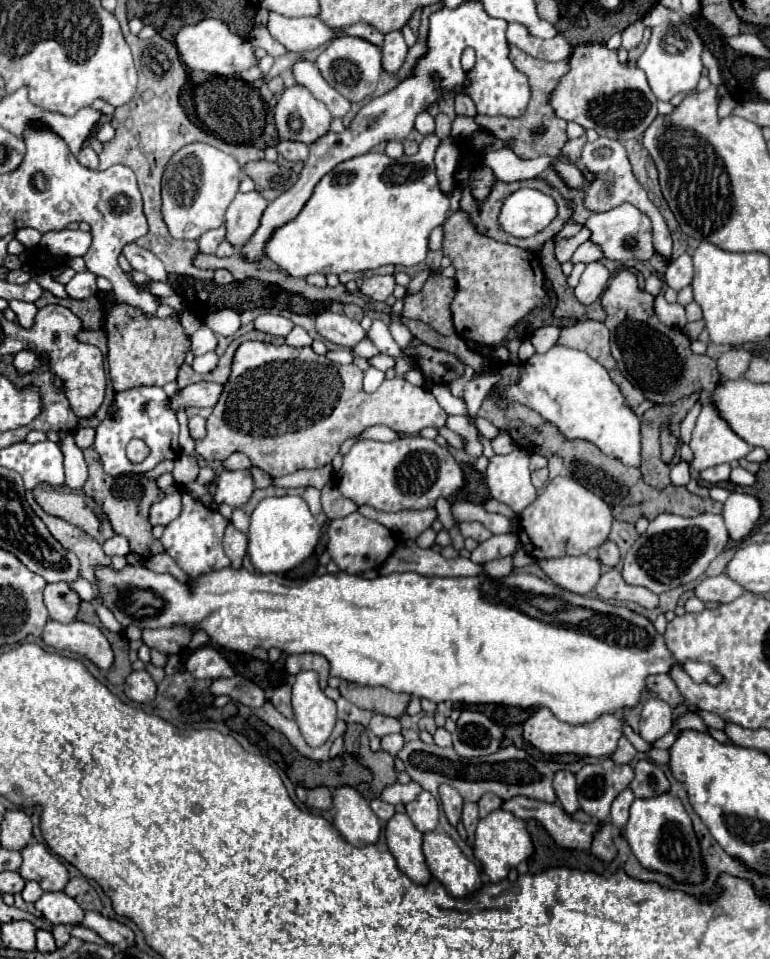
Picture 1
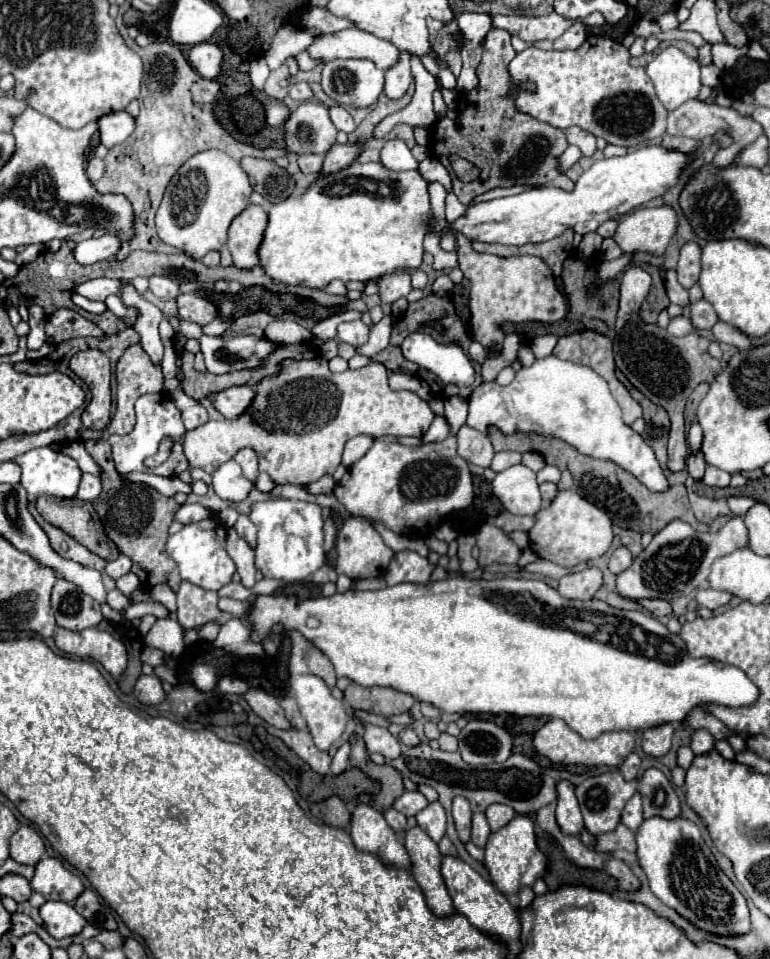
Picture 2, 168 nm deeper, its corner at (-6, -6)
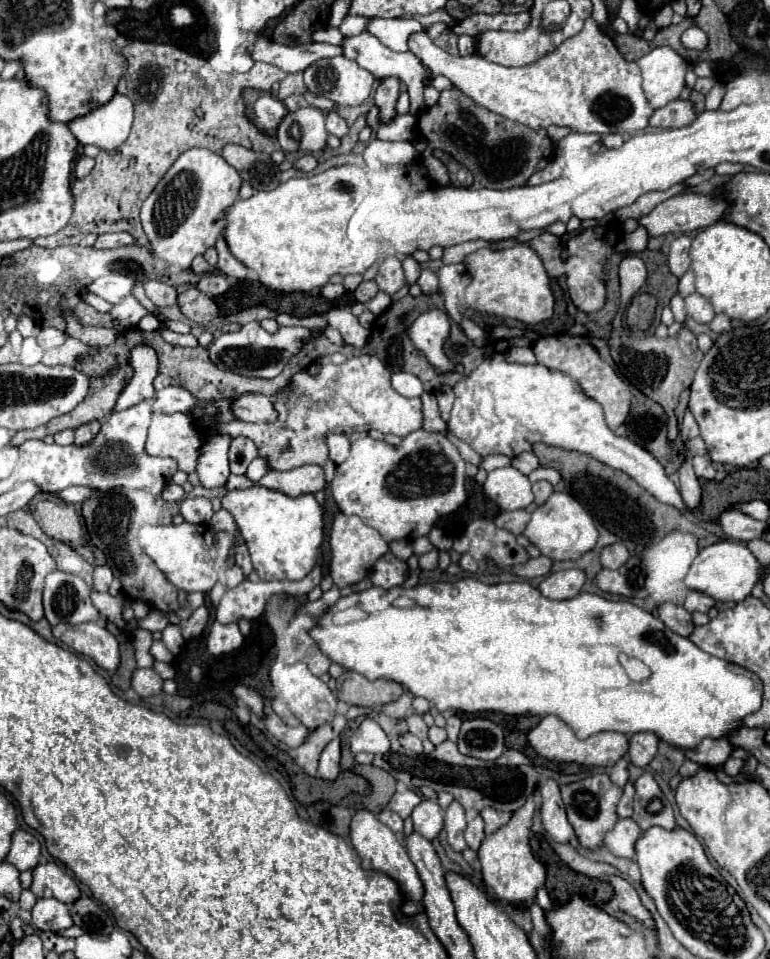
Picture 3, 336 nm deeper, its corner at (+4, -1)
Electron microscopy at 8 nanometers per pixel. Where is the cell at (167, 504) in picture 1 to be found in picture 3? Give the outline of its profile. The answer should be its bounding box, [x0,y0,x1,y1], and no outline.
[180,498,214,524]

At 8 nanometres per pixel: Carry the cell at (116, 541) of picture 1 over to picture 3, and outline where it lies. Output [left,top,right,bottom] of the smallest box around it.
[94,564,114,592]

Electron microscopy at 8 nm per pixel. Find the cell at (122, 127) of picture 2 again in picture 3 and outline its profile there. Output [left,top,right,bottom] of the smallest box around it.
[68,94,132,150]

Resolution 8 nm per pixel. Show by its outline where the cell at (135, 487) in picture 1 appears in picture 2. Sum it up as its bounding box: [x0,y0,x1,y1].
[84,439,182,593]

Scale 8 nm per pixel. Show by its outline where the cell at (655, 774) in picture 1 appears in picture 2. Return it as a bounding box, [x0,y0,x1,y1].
[640,769,680,819]

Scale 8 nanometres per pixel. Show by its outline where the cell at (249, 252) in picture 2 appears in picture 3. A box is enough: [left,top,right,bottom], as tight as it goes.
[214,236,248,280]

